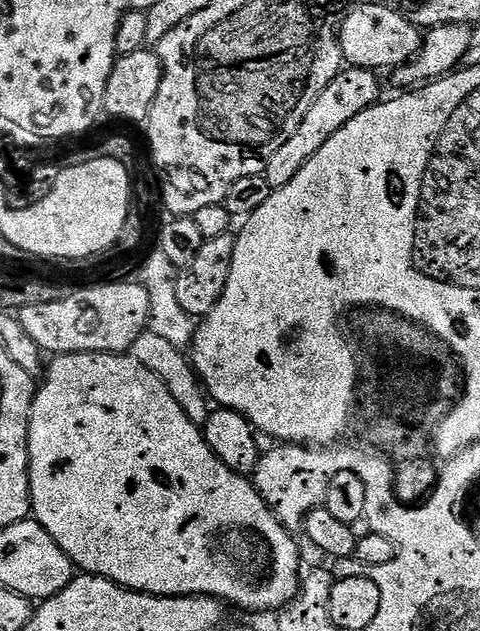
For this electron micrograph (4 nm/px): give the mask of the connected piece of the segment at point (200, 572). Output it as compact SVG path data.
M129 353L60 354L51 357L45 367L44 377L37 387L34 403L32 404L30 427L28 428L28 452L30 453L30 509L33 521L40 523L48 532L48 536L52 536L52 540L56 540L56 544L60 544L60 548L64 548L64 552L73 560L75 567L79 571L87 574L98 574L101 578L110 578L117 586L125 586L127 590L139 590L141 594L161 594L164 598L191 598L194 594L203 594L209 598L217 598L223 604L231 602L232 605L239 606L242 610L271 610L271 612L277 612L290 603L293 598L299 597L298 570L303 569L303 564L302 557L298 555L298 545L294 537L279 524L278 517L275 516L272 508L260 496L260 492L254 487L253 481L247 475L237 474L232 468L228 468L228 464L224 464L214 455L212 448L206 443L205 433L196 423L188 420L184 408L180 408L180 404L176 404L176 396L172 396L172 392L164 384L164 380L160 380L160 376L156 376L156 372L144 368L144 364L137 362Z

